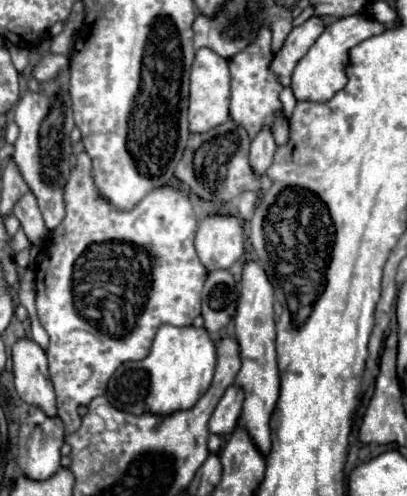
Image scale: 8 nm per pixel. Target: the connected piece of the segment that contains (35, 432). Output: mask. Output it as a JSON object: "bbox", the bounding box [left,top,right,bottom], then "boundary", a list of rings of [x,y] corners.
{"bbox":[18,408,64,480],"boundary":[[[34,408],[28,418],[20,424],[20,436],[18,436],[18,470],[34,480],[46,480],[60,468],[60,448],[64,444],[64,422],[54,416],[48,418],[40,408]]]}

